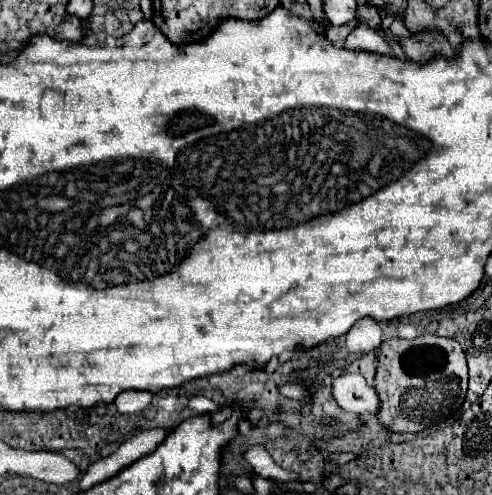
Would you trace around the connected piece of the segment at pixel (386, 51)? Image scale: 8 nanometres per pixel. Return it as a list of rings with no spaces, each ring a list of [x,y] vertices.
[[[357,26],[345,40],[345,48],[347,50],[361,50],[361,52],[373,52],[373,54],[381,54],[381,56],[393,56],[391,46],[371,28],[367,26]]]

